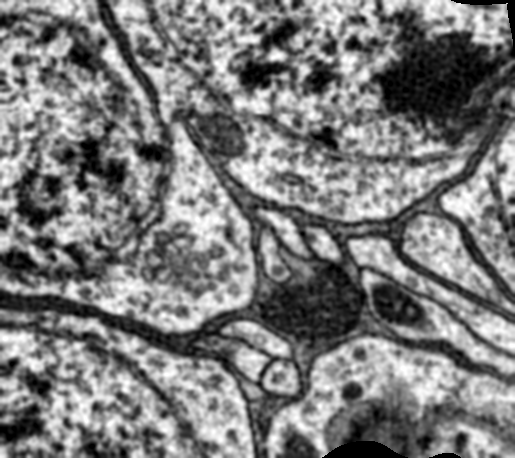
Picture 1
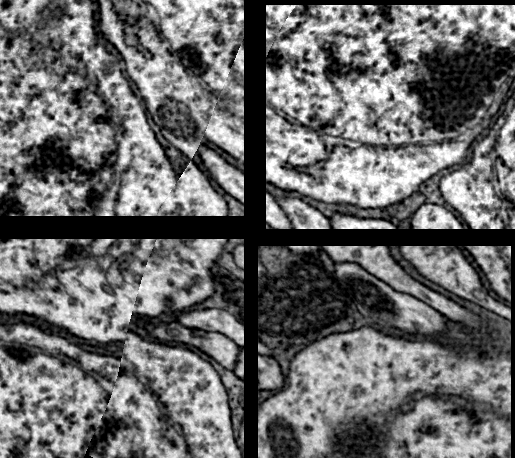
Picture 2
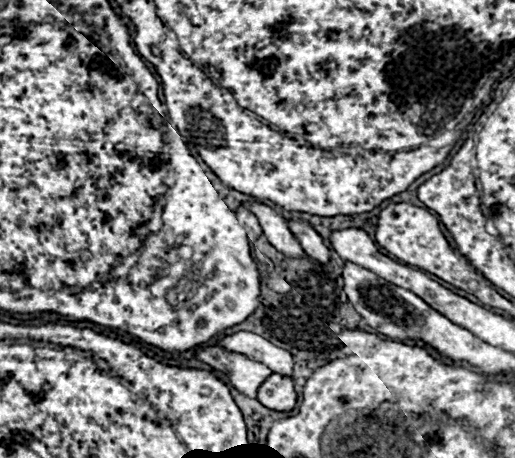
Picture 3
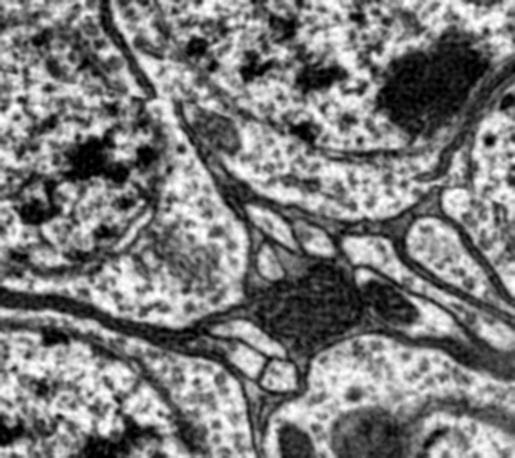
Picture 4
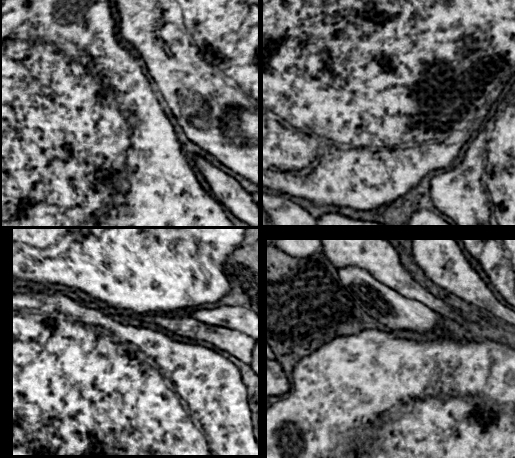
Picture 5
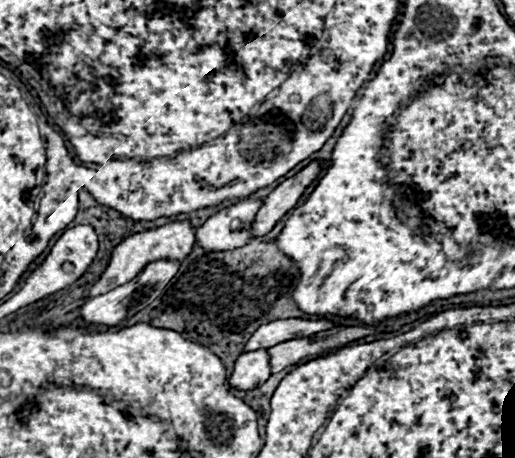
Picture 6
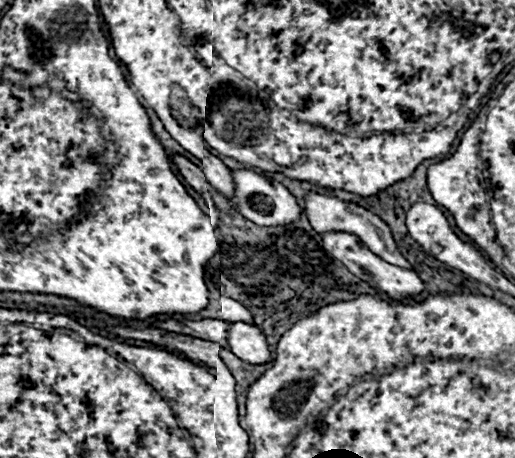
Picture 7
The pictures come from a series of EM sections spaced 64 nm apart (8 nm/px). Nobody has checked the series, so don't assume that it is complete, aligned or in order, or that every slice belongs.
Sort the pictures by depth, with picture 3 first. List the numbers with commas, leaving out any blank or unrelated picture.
3, 1, 4, 2, 5, 6, 7

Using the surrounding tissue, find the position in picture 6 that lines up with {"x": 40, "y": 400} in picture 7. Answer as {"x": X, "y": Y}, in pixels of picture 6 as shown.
{"x": 464, "y": 397}

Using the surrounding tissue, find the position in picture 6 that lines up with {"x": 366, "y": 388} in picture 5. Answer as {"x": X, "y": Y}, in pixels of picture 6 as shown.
{"x": 147, "y": 386}

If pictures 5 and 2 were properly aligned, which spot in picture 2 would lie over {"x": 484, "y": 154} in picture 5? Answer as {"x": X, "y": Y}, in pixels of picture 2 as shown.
{"x": 493, "y": 149}

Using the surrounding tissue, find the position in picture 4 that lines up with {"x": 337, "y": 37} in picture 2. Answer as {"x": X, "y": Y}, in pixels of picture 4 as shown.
{"x": 310, "y": 43}

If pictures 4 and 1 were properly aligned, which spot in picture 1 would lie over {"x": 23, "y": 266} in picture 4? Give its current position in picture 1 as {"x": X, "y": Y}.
{"x": 23, "y": 263}

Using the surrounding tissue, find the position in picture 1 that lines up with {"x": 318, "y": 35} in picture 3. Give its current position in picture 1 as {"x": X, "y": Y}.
{"x": 314, "y": 45}

